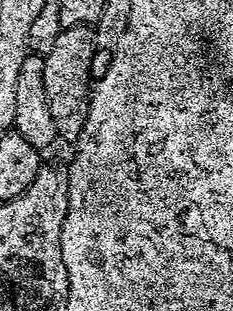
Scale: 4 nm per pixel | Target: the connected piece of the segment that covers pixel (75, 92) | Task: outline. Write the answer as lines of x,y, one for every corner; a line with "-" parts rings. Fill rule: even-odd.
85,23
63,27
60,37
52,44
52,49
44,57
44,91
48,93
48,105
52,109
52,117
56,121
56,129
64,140
77,140
80,129
84,129
84,121
88,117
88,105
90,104
90,92
92,90
92,75
90,70
94,67
94,31
93,26

